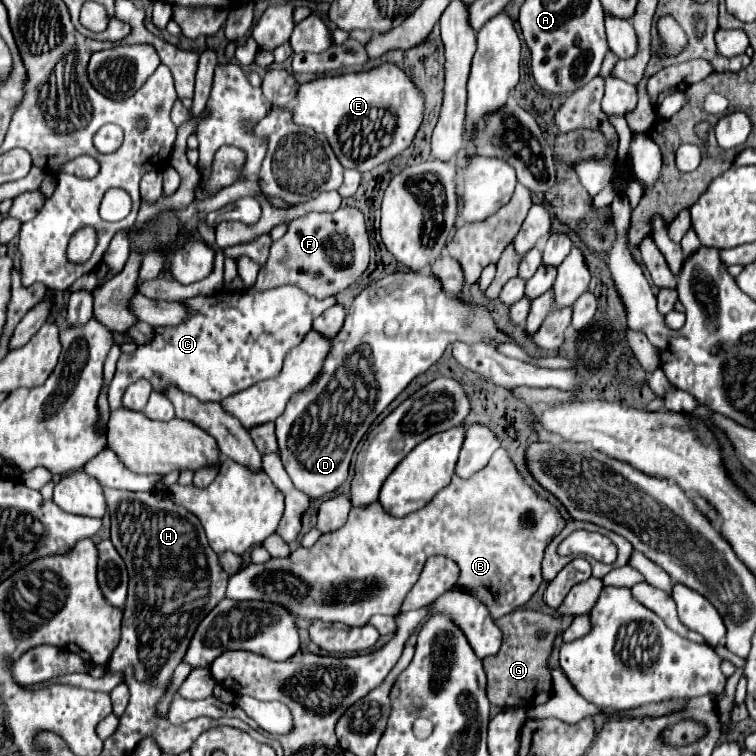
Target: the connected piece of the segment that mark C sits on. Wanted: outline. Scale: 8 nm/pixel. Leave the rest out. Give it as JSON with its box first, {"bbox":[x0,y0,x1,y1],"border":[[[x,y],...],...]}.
{"bbox":[108,284,336,412],"border":[[[284,284],[280,288],[270,288],[264,292],[218,290],[212,296],[194,296],[188,300],[180,300],[180,304],[184,304],[184,308],[188,312],[186,320],[182,320],[176,326],[154,328],[156,336],[148,344],[138,346],[132,354],[122,354],[118,358],[116,374],[114,374],[114,380],[108,390],[110,412],[120,408],[124,390],[138,378],[146,378],[152,382],[156,380],[158,392],[166,392],[166,388],[174,386],[174,388],[182,390],[184,394],[196,396],[200,402],[222,402],[224,398],[238,394],[262,380],[276,378],[280,374],[284,356],[294,346],[298,346],[304,340],[304,336],[312,330],[312,320],[318,318],[326,308],[334,306],[336,300],[332,296],[318,300],[318,298],[306,294],[304,290],[296,288],[294,284]]]}

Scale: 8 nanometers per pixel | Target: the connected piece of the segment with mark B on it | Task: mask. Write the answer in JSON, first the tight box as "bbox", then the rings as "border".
{"bbox":[226,448,566,626],"border":[[[500,448],[500,450],[494,452],[492,460],[488,462],[488,466],[486,466],[484,470],[476,472],[476,474],[474,474],[472,478],[468,478],[468,480],[462,480],[462,478],[454,476],[452,482],[450,482],[450,486],[446,486],[442,492],[438,492],[438,494],[432,498],[432,502],[428,502],[428,504],[426,504],[422,510],[418,510],[418,512],[412,512],[412,514],[408,514],[408,516],[404,516],[404,518],[396,518],[396,516],[390,516],[388,512],[384,512],[382,506],[380,506],[378,502],[374,502],[374,504],[370,504],[370,506],[366,506],[366,508],[352,508],[352,510],[350,510],[350,516],[348,516],[348,520],[346,520],[346,524],[344,524],[340,530],[336,530],[336,532],[330,532],[330,534],[320,536],[318,542],[316,542],[312,548],[308,548],[308,550],[306,550],[306,548],[296,548],[288,558],[272,558],[272,560],[266,562],[266,564],[248,564],[246,568],[242,568],[238,574],[234,574],[234,576],[228,580],[226,598],[232,598],[232,600],[260,600],[260,602],[280,604],[282,608],[288,608],[288,612],[292,612],[292,616],[294,616],[296,620],[306,618],[306,620],[312,620],[312,622],[320,620],[320,622],[340,622],[340,624],[346,624],[346,626],[364,626],[364,624],[368,624],[368,620],[370,620],[372,616],[376,616],[376,614],[398,616],[400,606],[402,606],[406,594],[408,594],[408,592],[412,590],[412,586],[416,584],[416,578],[420,576],[420,572],[422,572],[422,568],[424,568],[428,556],[446,556],[446,558],[454,560],[454,562],[458,564],[458,568],[460,568],[460,576],[458,576],[456,586],[458,586],[460,590],[468,592],[470,596],[476,596],[484,606],[488,606],[490,616],[492,616],[494,620],[498,620],[500,616],[504,616],[504,614],[516,610],[518,606],[526,604],[526,602],[532,598],[532,594],[540,588],[540,584],[542,584],[540,564],[542,564],[544,548],[546,548],[548,542],[564,528],[564,524],[566,524],[566,522],[564,522],[564,518],[558,514],[558,510],[556,510],[550,502],[546,502],[546,500],[542,500],[542,498],[536,496],[536,492],[534,492],[534,490],[524,482],[524,478],[516,472],[516,468],[514,468],[514,464],[510,462],[506,450]]]}

